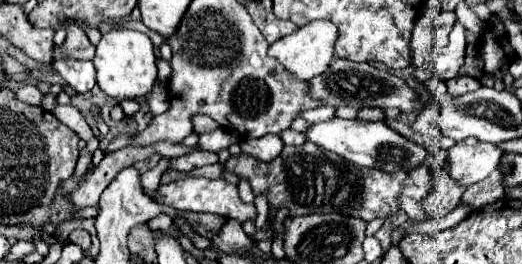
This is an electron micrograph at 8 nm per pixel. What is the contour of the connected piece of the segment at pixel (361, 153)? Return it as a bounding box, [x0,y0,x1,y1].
[306,117,428,173]

